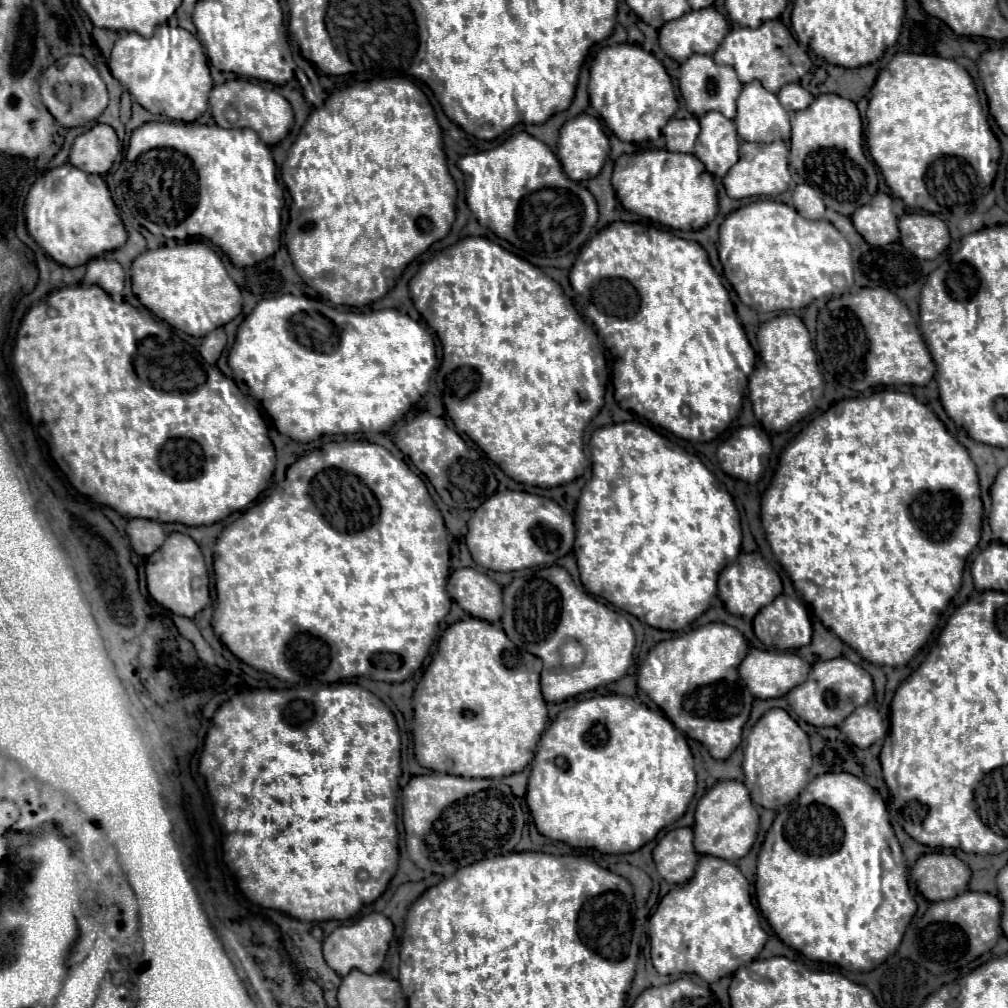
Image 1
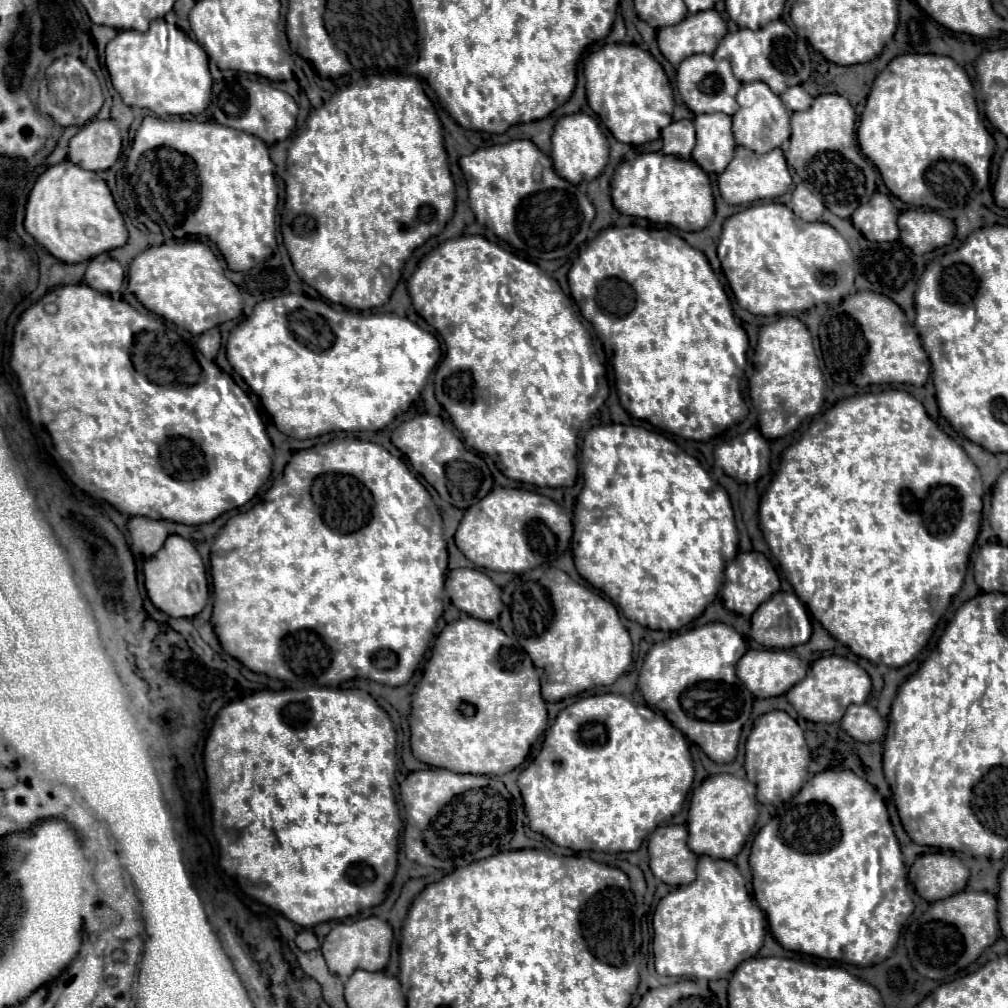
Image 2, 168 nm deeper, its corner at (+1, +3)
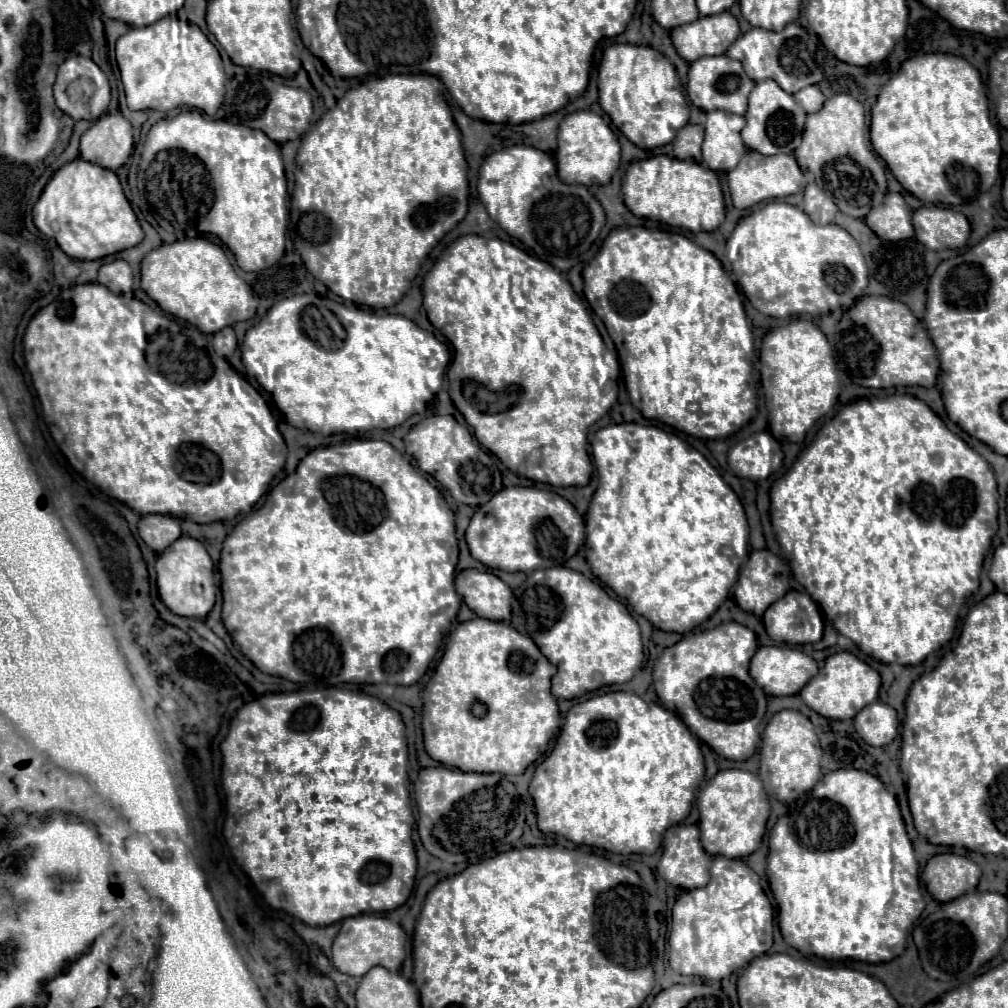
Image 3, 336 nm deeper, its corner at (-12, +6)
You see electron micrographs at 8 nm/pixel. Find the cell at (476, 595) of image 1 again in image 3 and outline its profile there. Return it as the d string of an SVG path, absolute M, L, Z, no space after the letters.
M464 570L456 576L456 592L464 604L480 618L508 622L512 590L492 572Z

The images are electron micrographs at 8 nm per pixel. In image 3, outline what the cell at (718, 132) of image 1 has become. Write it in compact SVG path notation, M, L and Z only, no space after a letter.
M722 110L708 112L708 120L704 124L706 132L702 144L702 158L710 170L728 172L740 162L746 152L740 138L740 130L744 128L744 124L746 120L742 116Z

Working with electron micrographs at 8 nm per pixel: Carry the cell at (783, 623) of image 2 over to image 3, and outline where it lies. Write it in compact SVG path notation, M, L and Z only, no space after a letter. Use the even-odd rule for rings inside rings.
M788 592L764 614L764 626L772 640L786 644L808 644L822 638L822 618L816 604L800 592ZM802 598L802 606L798 602Z

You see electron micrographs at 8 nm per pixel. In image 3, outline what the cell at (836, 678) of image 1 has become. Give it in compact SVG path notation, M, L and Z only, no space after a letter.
M838 652L826 658L824 668L802 688L800 698L806 702L808 708L812 708L824 718L848 720L854 718L854 714L862 710L862 706L868 706L870 702L878 700L878 688L880 674L874 668L870 668L866 662L862 662L850 652Z

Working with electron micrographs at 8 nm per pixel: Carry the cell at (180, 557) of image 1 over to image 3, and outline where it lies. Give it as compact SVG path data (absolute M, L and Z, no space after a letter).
M188 536L178 538L170 544L156 560L156 576L158 576L158 592L162 602L178 616L188 618L206 618L216 602L218 586L214 582L214 564L206 552L206 548Z

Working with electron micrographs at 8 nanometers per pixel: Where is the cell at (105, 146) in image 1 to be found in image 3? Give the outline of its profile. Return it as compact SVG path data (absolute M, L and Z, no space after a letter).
M122 114L100 116L80 138L80 156L108 170L118 170L132 154L132 124Z

